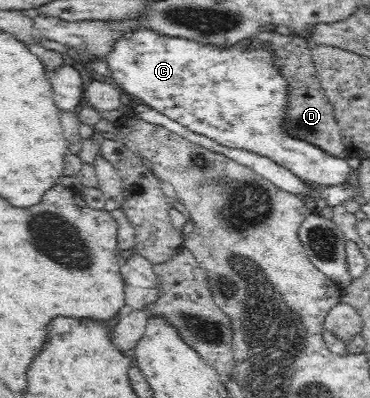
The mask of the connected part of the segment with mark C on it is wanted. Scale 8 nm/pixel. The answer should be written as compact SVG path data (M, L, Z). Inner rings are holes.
M142 28L129 31L128 34L123 35L123 38L118 39L112 51L105 57L105 61L114 79L113 83L121 92L137 97L140 103L150 106L188 130L232 149L247 149L267 156L272 162L289 169L308 184L334 186L347 182L353 169L346 159L333 157L312 146L312 143L295 139L287 135L283 129L286 82L284 76L272 64L272 56L266 49L268 46L244 50L242 42L227 47L212 46L212 44L208 46L184 38L156 34L152 30Z

